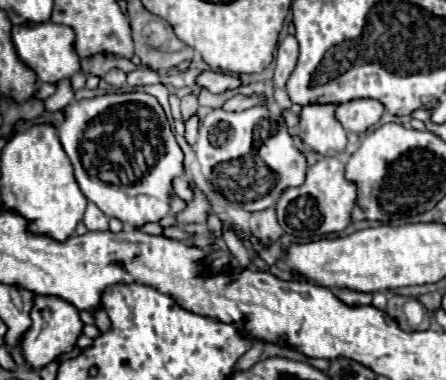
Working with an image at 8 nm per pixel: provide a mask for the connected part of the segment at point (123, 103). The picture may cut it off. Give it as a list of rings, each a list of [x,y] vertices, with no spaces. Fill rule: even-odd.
[[[108,93],[94,99],[80,99],[64,109],[64,121],[58,127],[60,143],[74,167],[76,183],[88,201],[104,215],[116,217],[122,223],[140,227],[148,221],[160,221],[170,211],[172,179],[182,175],[182,149],[178,147],[170,123],[160,103],[146,93]]]

